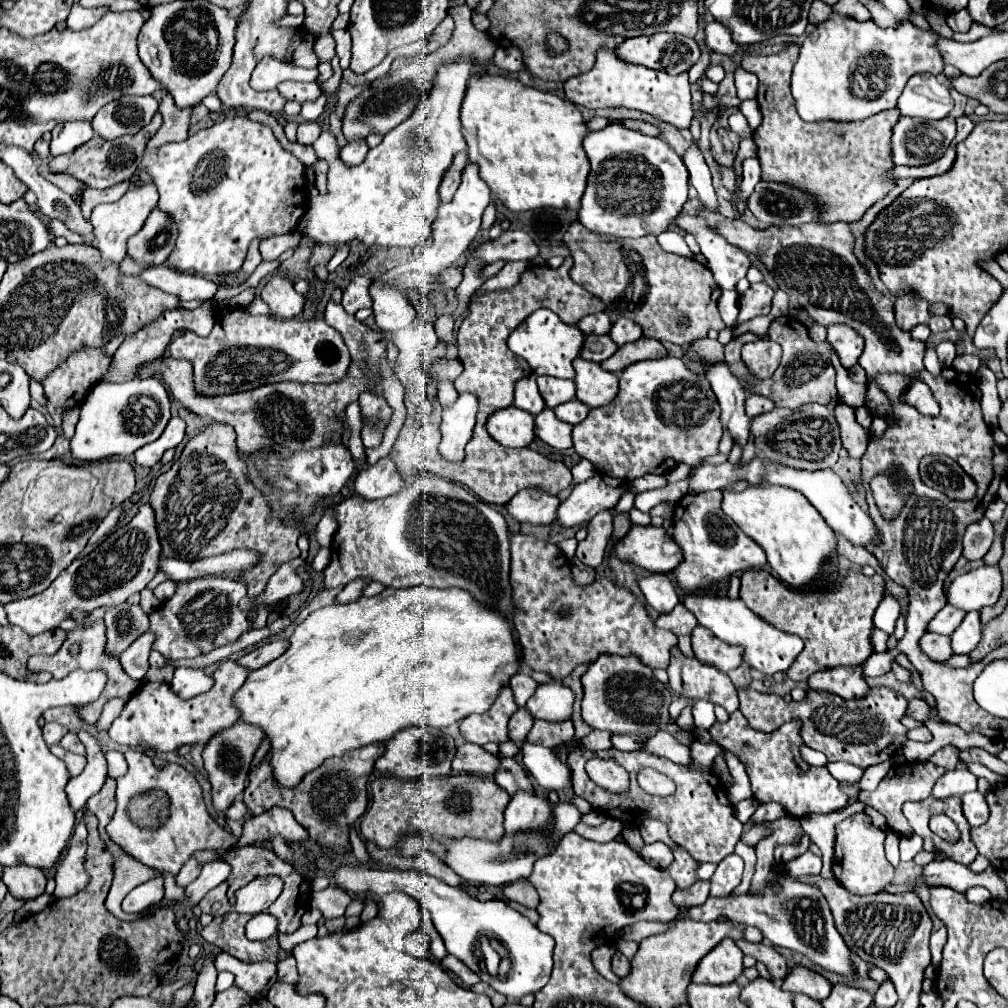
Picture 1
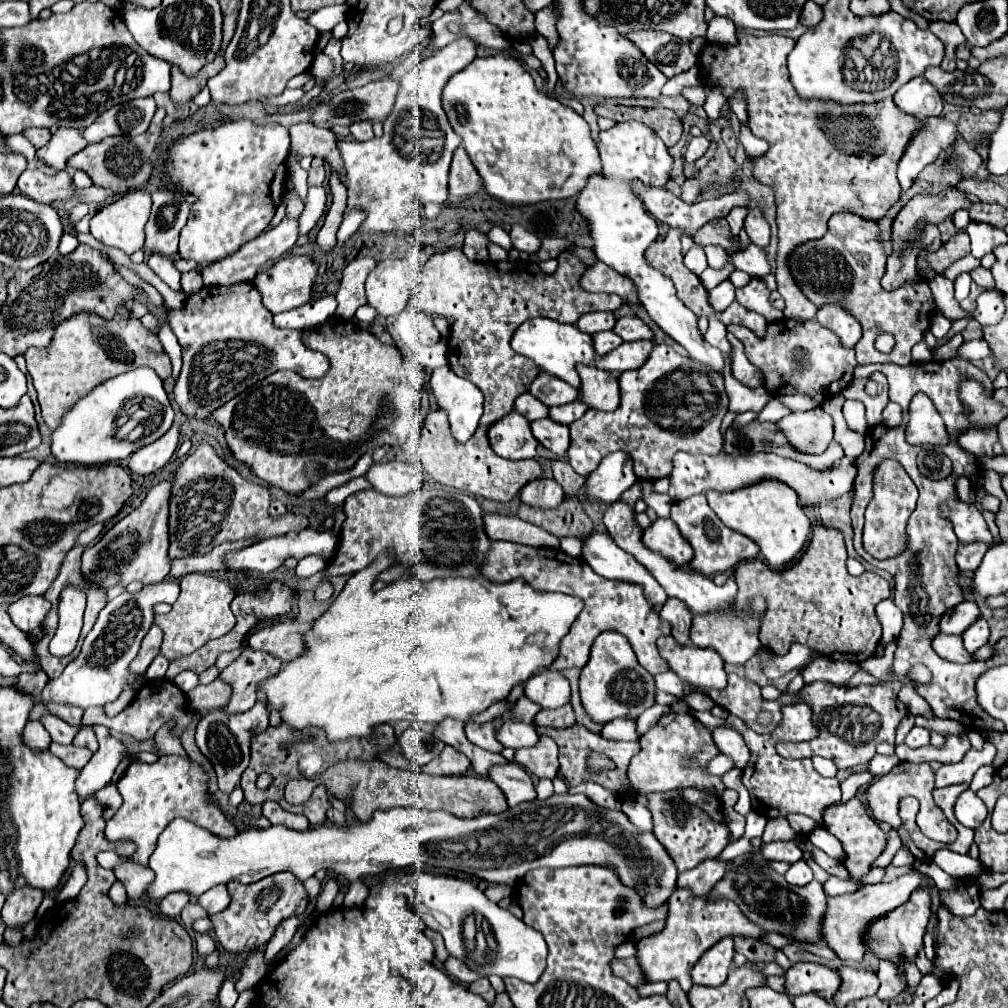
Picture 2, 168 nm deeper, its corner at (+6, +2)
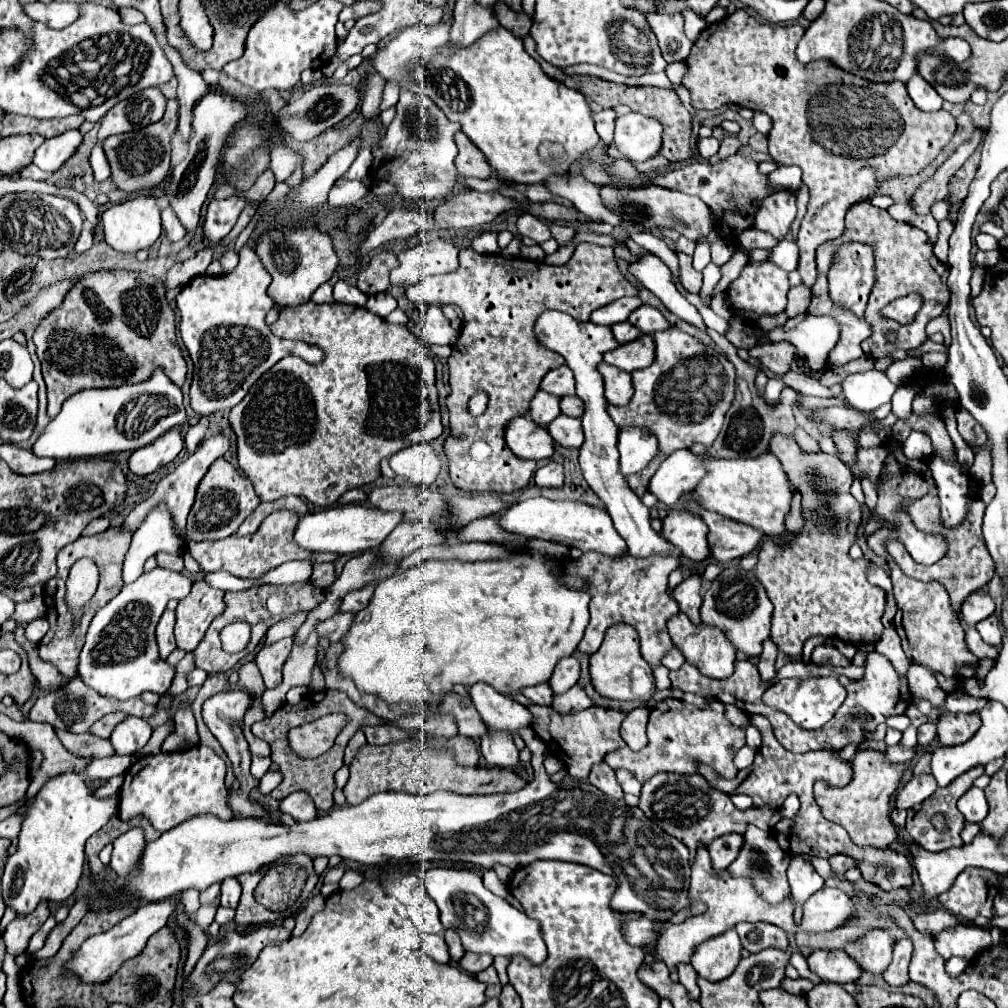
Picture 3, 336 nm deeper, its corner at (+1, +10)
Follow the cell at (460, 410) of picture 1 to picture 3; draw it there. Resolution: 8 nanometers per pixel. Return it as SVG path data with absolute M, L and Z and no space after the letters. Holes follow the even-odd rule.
M477 390L477 392L469 398L467 408L469 408L469 414L471 414L471 416L475 416L475 418L481 416L481 414L485 412L485 408L487 408L487 394L481 392L481 390Z

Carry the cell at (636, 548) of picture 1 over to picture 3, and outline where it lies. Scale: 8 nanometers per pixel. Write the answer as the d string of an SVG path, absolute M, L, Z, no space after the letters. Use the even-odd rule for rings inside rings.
M671 510L663 520L661 536L675 544L683 556L693 562L701 562L709 556L707 524L687 510Z

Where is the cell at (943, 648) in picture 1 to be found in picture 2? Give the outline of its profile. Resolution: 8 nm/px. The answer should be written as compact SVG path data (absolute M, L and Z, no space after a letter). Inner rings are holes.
M938 634L932 640L932 648L938 652L938 656L942 656L944 660L950 662L974 662L974 656L970 652L966 652L964 644L962 644L962 636L948 636L948 634Z

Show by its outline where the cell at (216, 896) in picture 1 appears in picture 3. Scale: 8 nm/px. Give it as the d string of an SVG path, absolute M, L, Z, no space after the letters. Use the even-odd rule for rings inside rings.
M227 878L227 880L223 880L219 904L221 904L221 906L227 906L227 908L237 908L239 896L241 896L241 886L239 886L237 878Z

